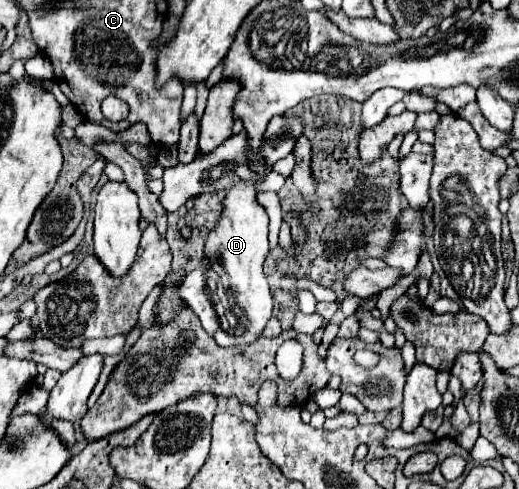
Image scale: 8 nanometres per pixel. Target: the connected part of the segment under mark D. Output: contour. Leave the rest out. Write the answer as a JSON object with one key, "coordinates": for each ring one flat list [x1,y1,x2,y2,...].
{"coordinates":[[238,180,224,198,222,212,216,220,216,226,210,230,204,242,204,258,200,266,196,266,182,284,182,296,186,304,194,310,200,318,202,328,216,340,220,346,234,346,234,344,250,344,258,340,260,332,264,330,266,322,272,316,272,294,268,282,262,274,262,264,268,256,268,214,256,200,256,184,254,180]]}

